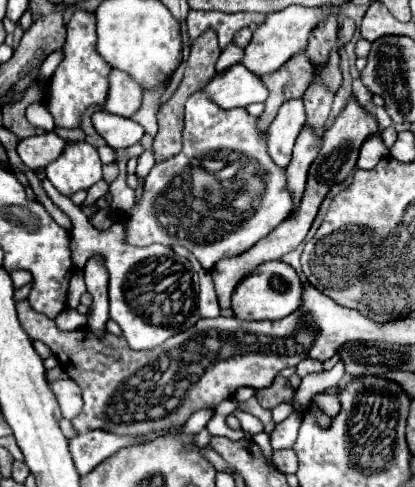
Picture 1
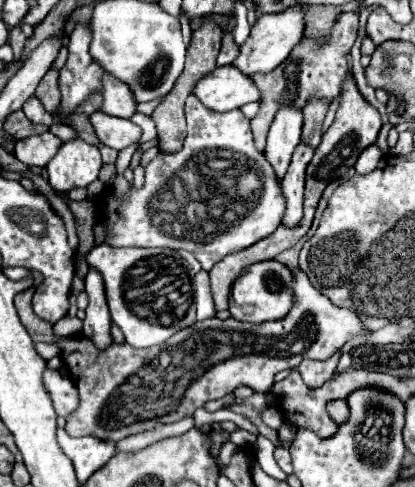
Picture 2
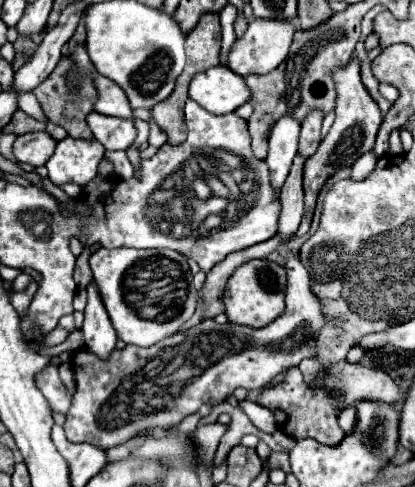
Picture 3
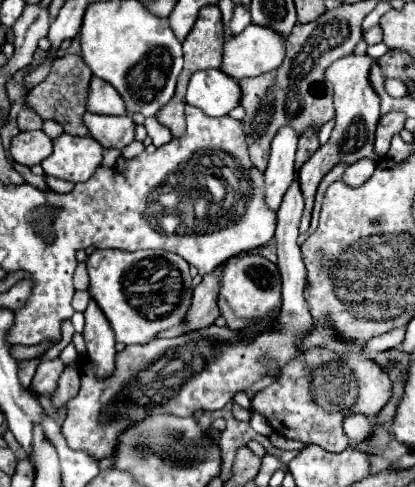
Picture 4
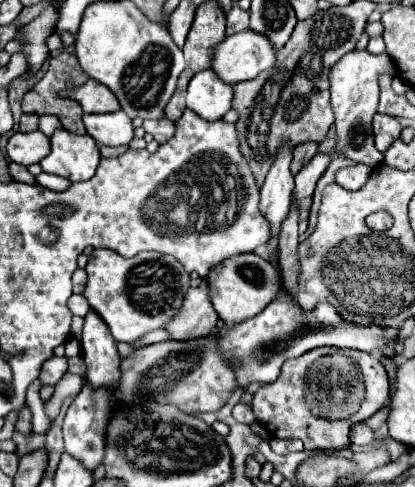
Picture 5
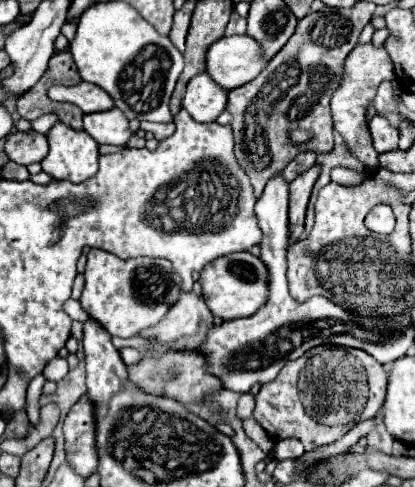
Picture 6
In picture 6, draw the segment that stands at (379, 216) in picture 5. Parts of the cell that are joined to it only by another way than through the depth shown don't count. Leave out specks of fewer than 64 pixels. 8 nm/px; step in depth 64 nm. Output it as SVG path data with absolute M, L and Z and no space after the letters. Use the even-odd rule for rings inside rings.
M376 204L366 216L366 226L378 234L390 234L394 230L392 208L388 204Z

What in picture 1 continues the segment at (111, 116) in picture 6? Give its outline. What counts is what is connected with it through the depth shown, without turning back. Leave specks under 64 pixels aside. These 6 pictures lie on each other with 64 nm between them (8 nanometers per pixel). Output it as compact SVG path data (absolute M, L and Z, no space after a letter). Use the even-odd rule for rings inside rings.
M106 110L92 114L92 124L96 132L106 140L106 144L112 146L114 150L130 148L144 136L144 128L140 124L136 124L130 118L110 114Z

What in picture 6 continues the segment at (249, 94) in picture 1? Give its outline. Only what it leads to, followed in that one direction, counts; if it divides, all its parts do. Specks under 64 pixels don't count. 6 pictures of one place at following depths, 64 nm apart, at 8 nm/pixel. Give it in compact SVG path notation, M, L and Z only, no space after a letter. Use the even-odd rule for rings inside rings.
M206 74L194 76L186 86L186 96L182 100L182 108L196 122L214 122L226 108L228 92Z

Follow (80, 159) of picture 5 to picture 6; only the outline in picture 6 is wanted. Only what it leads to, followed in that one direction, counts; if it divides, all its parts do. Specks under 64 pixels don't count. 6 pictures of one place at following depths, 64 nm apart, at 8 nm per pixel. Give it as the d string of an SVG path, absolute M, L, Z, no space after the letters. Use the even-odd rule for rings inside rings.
M56 122L46 138L50 152L40 164L52 178L84 182L98 172L98 142L88 132Z

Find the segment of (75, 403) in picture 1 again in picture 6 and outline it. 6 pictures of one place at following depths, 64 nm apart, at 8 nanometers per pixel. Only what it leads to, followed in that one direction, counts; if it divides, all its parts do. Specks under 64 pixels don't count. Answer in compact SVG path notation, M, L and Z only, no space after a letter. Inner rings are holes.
M56 356L54 360L50 360L44 368L44 376L46 380L62 380L68 374L68 362L60 356Z

